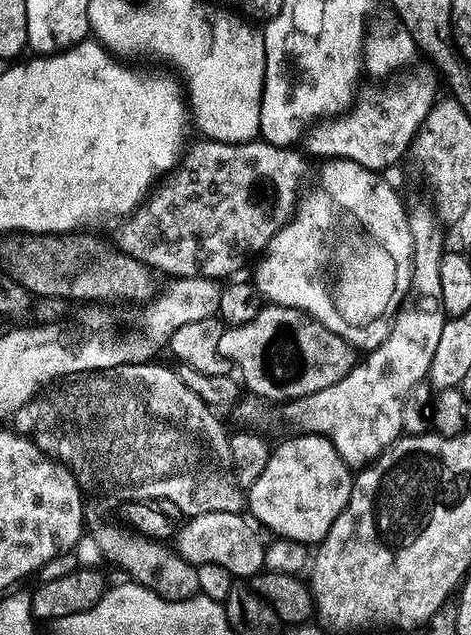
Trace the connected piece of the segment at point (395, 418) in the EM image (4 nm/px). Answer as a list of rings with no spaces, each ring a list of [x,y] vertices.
[[[434,209],[428,213],[428,219],[408,219],[408,224],[412,239],[411,285],[401,308],[396,312],[386,341],[359,360],[342,381],[318,391],[320,399],[316,399],[316,411],[324,413],[324,419],[328,419],[328,423],[324,423],[324,431],[332,431],[332,411],[336,411],[336,419],[344,419],[344,427],[340,427],[340,435],[336,435],[336,439],[344,439],[344,443],[340,443],[338,448],[338,453],[344,451],[344,461],[364,459],[366,464],[370,464],[403,434],[402,417],[406,410],[406,402],[415,386],[427,378],[435,350],[438,349],[439,338],[442,337],[442,329],[448,320],[440,305],[442,284],[439,282],[439,266],[446,250],[445,230]]]

